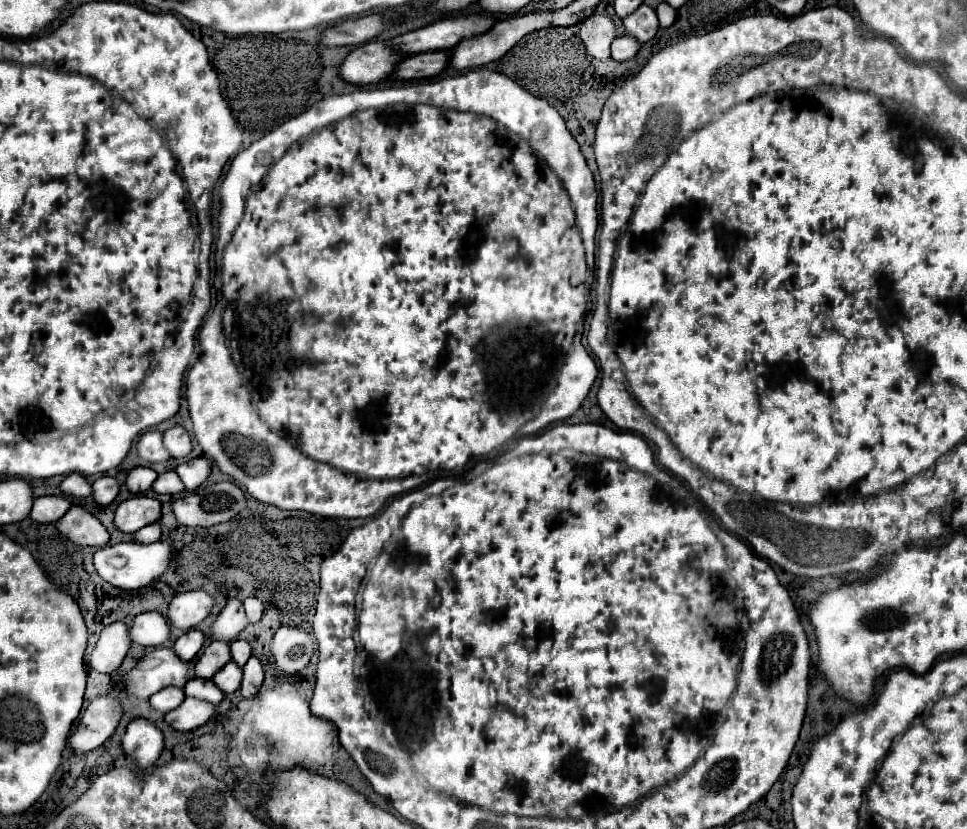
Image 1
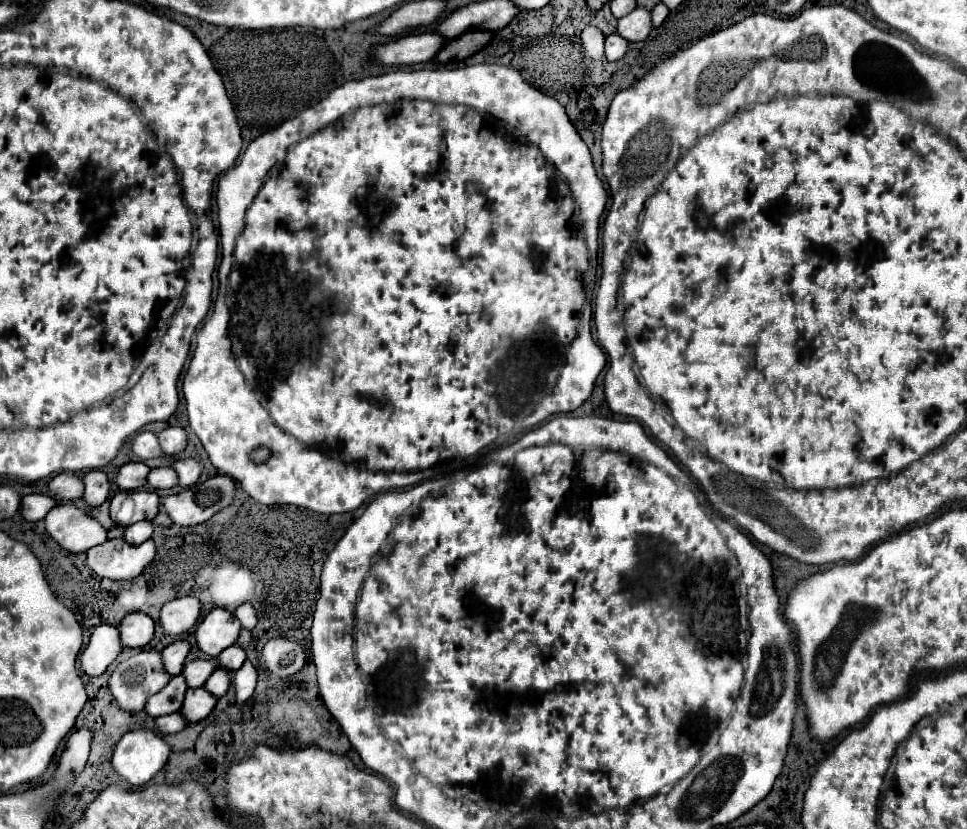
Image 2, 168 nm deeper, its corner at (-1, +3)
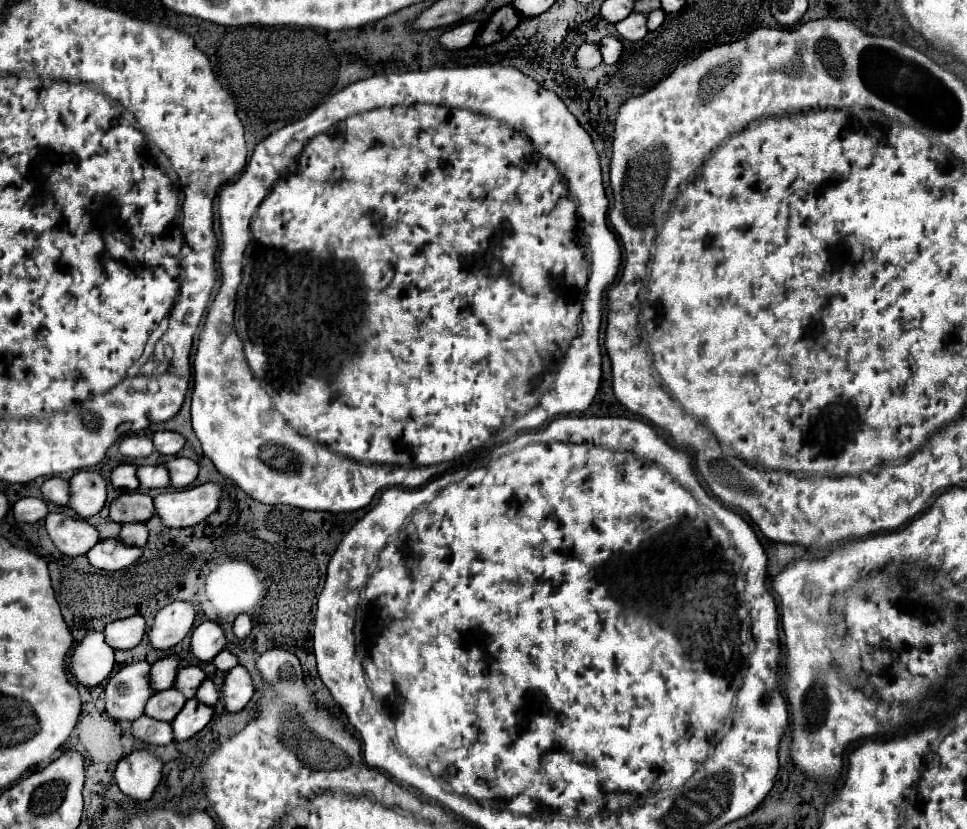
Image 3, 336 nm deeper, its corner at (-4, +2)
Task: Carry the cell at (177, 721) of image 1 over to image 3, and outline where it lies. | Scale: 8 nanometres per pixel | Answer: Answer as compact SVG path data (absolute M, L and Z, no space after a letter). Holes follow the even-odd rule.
M140 716L138 720L132 722L132 734L146 744L170 744L174 740L172 734L172 724L170 722L160 722L148 716Z

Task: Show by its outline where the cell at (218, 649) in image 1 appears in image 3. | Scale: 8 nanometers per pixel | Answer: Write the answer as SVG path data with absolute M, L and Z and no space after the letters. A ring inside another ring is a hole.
M186 666L186 668L178 670L174 688L178 688L186 698L192 698L192 696L196 696L196 690L202 684L204 678L206 678L206 674L204 674L202 668L198 668L198 666Z

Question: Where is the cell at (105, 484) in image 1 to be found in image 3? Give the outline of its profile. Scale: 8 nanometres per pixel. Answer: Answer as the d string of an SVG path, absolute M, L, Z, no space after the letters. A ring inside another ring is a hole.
M82 470L76 472L70 478L70 508L80 516L88 518L94 516L102 510L106 502L106 480L92 470Z

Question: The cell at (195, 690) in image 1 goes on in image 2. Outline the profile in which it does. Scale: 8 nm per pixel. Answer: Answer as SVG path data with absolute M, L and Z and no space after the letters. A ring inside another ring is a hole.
M187 689L187 695L185 695L183 707L181 707L181 715L189 725L199 723L213 711L215 703L217 703L217 699L211 693L207 693L205 689Z

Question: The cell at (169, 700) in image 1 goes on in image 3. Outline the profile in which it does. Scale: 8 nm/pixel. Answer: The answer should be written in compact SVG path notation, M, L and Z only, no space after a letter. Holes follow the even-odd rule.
M176 688L156 692L146 704L146 716L154 718L154 720L172 722L176 718L176 714L182 710L184 702L186 702L186 698Z

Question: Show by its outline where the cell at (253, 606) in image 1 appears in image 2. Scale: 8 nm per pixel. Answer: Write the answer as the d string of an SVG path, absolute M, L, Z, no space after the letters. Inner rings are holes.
M245 603L245 605L237 607L233 615L239 619L239 623L241 623L241 627L243 627L243 629L253 629L253 627L257 625L257 615L255 615L255 609L253 609L249 603Z

